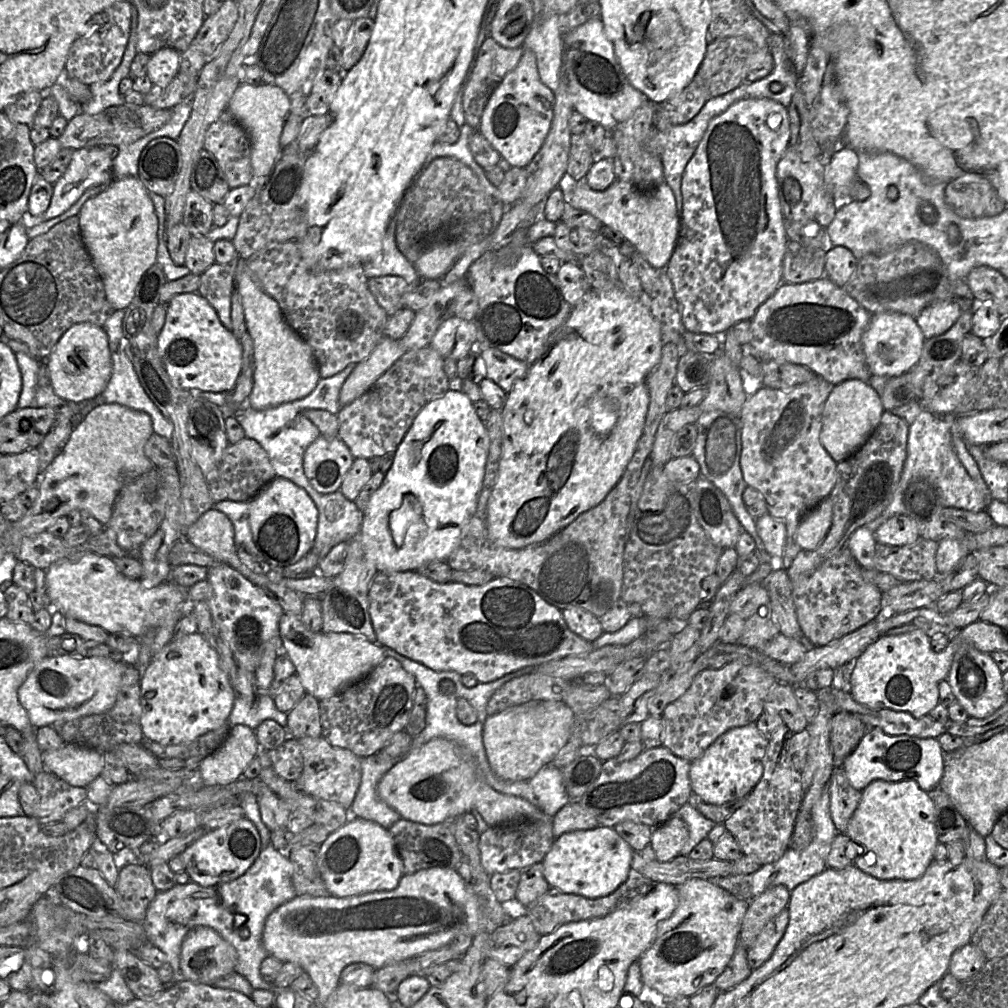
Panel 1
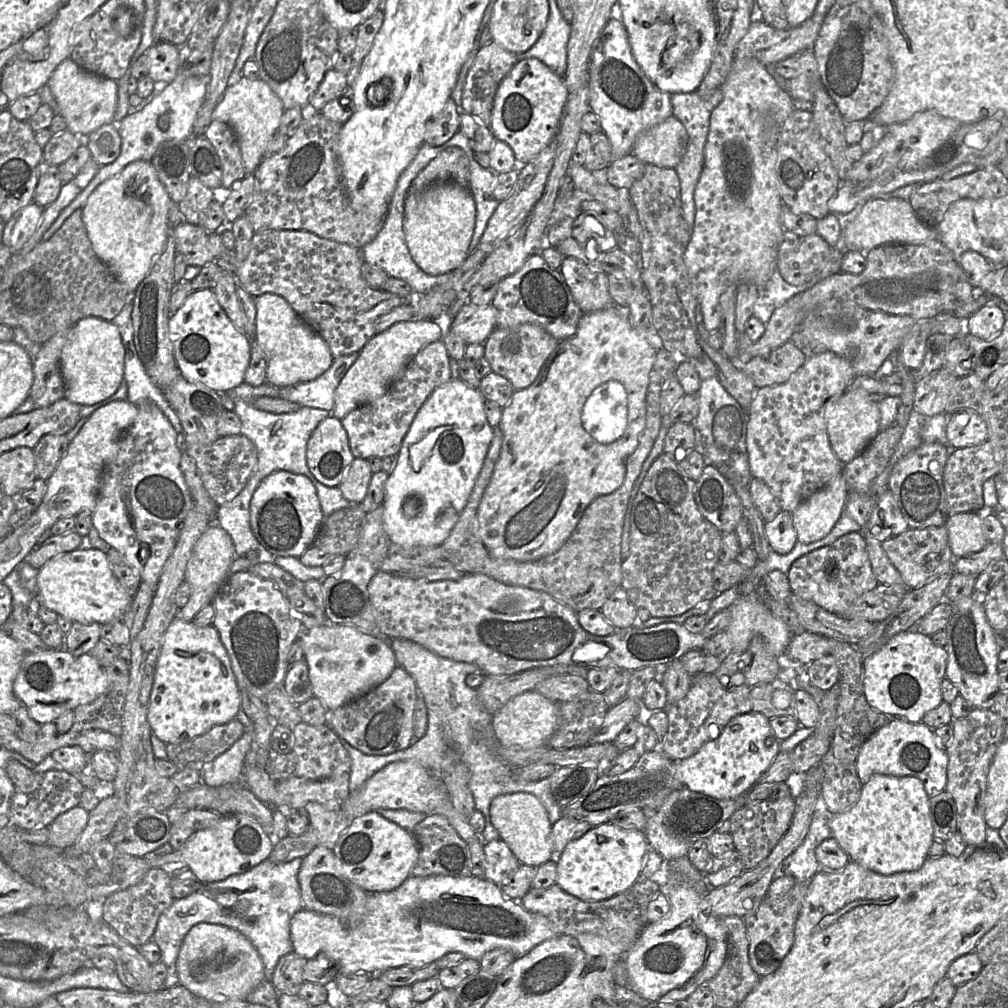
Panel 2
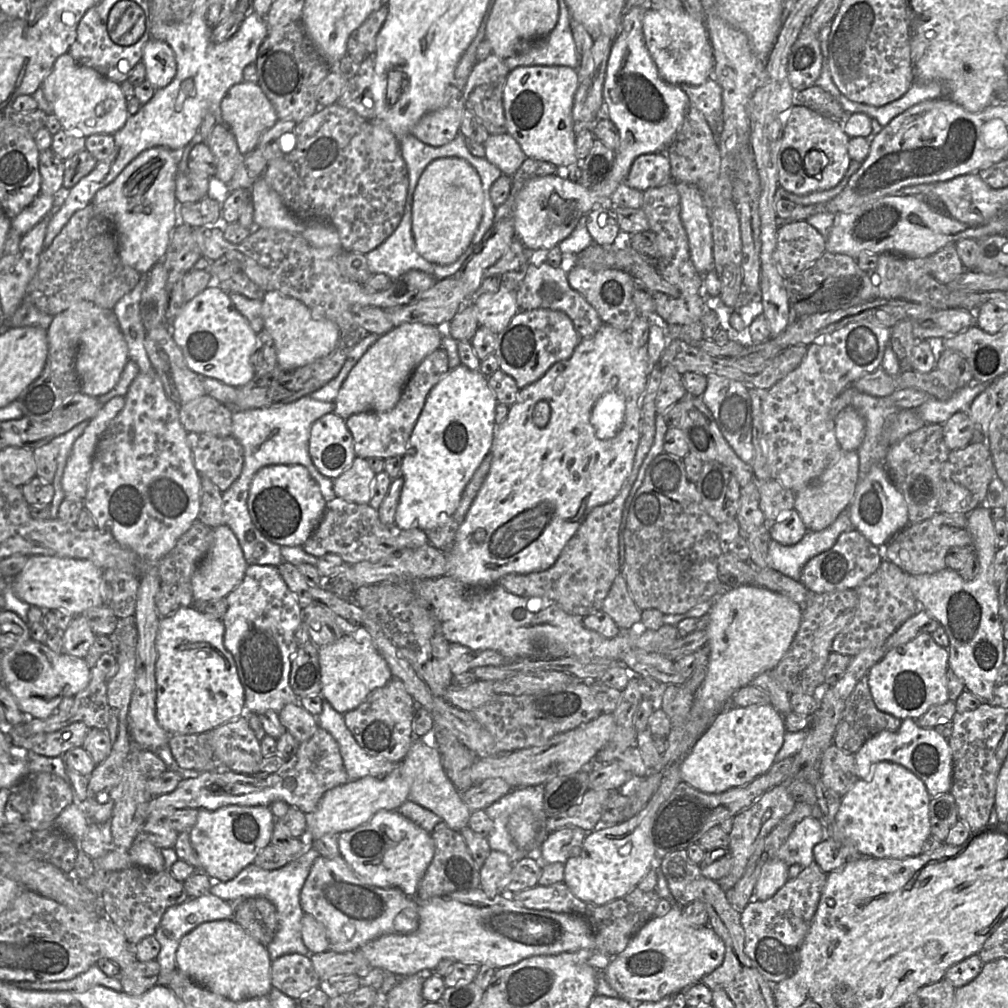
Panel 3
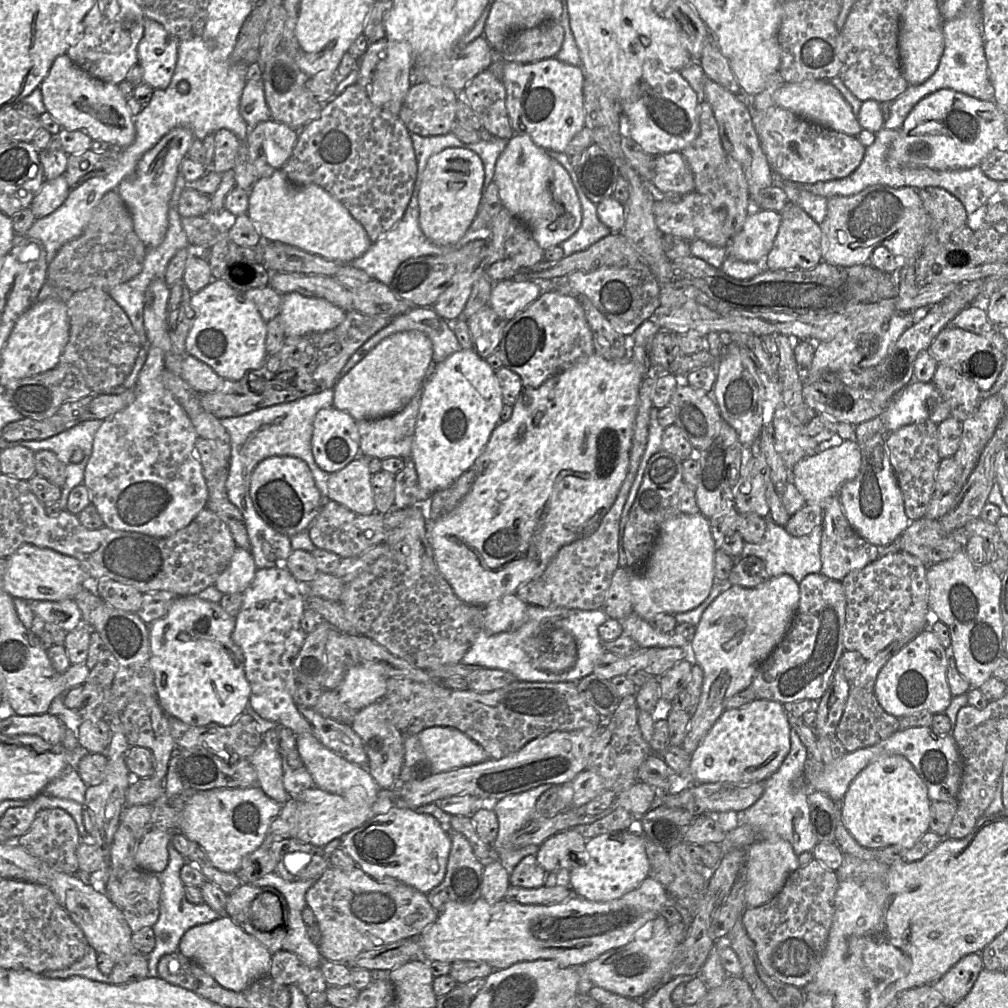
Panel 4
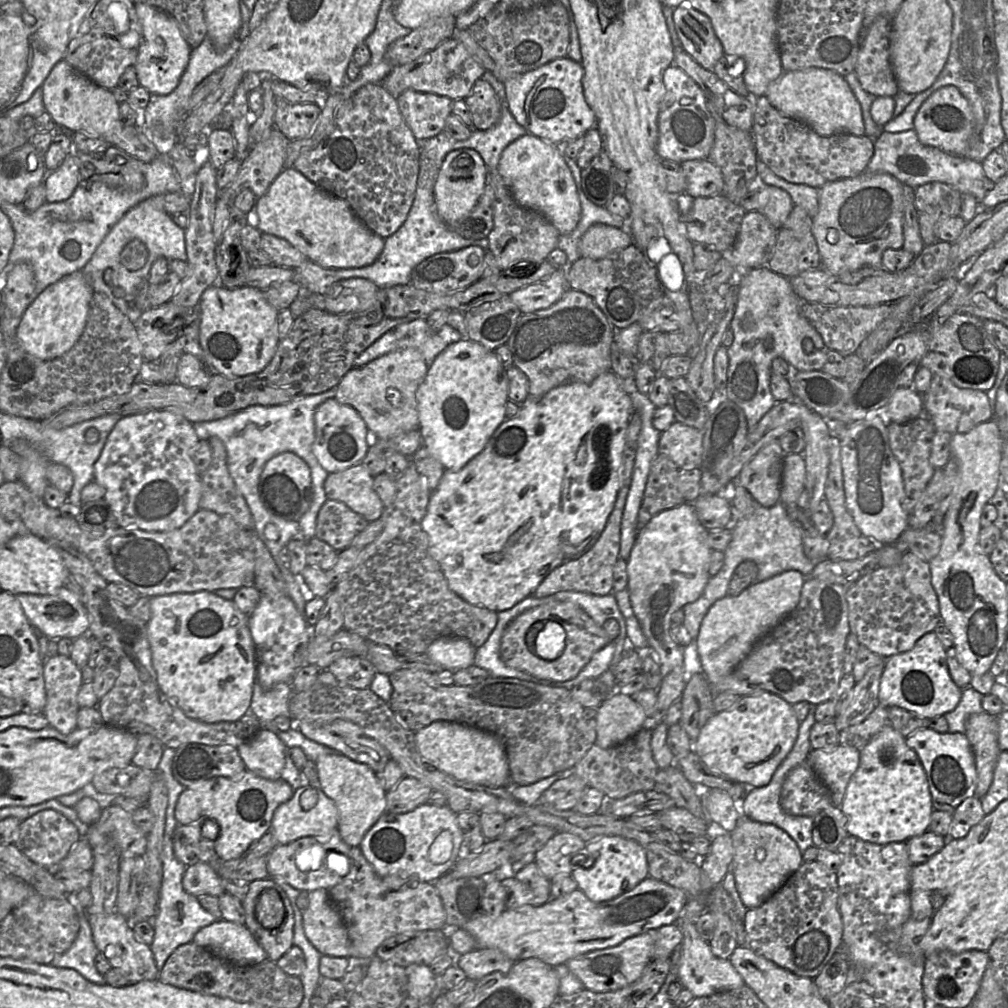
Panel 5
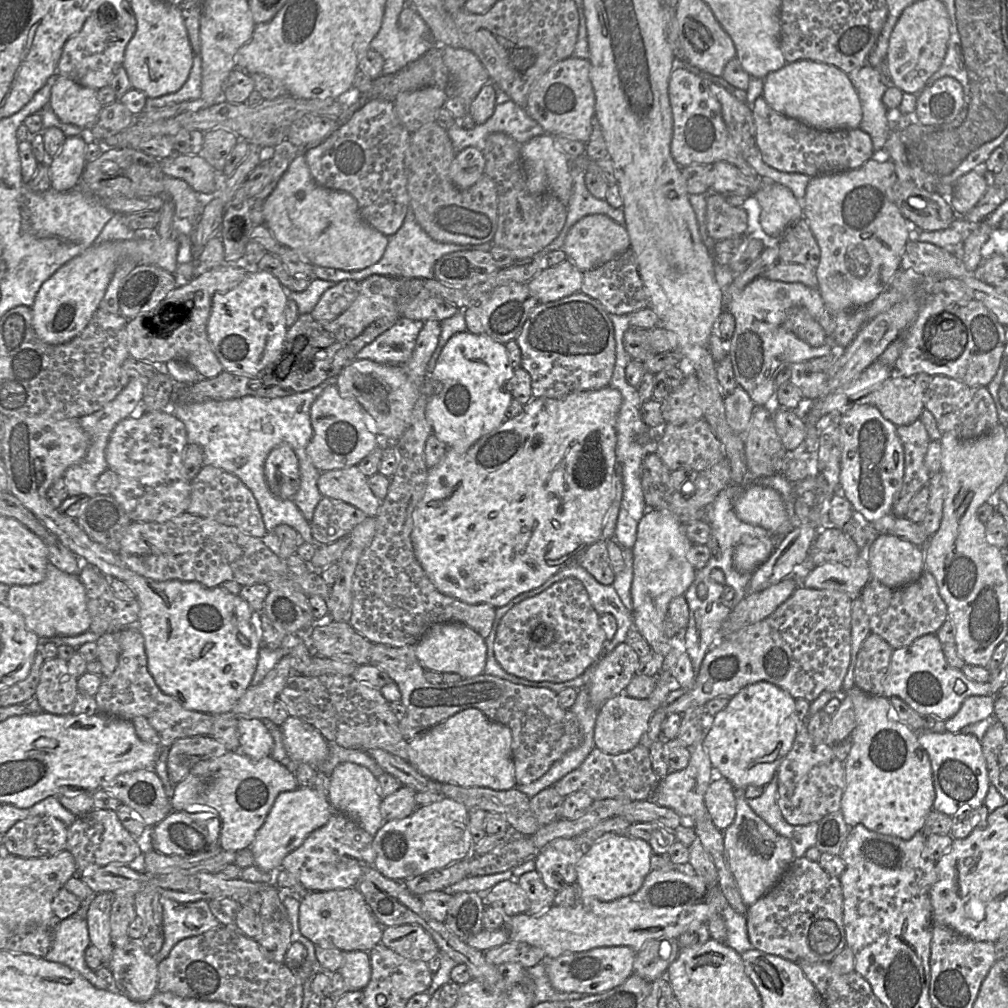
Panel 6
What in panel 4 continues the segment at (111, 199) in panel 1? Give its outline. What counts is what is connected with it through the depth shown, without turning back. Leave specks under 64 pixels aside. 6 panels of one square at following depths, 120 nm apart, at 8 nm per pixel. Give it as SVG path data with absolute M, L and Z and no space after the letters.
M179 126L173 128L139 160L135 172L124 179L116 189L125 202L136 234L147 248L159 246L168 228L169 202L175 187L179 167L195 140L192 130Z

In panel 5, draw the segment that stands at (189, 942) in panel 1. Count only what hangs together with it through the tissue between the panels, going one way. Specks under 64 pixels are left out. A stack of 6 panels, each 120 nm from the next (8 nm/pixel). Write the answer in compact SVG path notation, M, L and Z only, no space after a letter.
M223 918L197 931L192 942L242 966L255 965L269 959L245 925Z

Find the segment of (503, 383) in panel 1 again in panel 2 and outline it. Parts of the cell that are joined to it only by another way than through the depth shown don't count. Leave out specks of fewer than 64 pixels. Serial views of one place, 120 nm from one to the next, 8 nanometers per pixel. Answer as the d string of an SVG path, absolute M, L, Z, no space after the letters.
M525 323L514 328L495 328L485 345L484 357L489 361L492 372L508 379L515 390L532 384L543 364L558 346L559 341L541 326Z

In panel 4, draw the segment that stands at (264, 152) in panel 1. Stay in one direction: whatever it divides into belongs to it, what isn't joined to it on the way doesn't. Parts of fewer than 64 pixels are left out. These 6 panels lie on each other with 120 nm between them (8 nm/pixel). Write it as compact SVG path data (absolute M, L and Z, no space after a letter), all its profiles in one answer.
M247 81L239 103L239 112L250 129L271 119L262 81Z

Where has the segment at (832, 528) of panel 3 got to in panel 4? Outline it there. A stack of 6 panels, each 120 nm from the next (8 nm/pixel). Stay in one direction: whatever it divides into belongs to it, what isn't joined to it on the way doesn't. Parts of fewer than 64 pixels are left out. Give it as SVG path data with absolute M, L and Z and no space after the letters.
M769 515L766 520L766 533L761 543L745 542L740 557L757 556L761 558L766 566L770 577L777 577L783 574L789 574L799 584L809 574L821 574L821 538L823 526L815 527L810 534L801 537L795 537L789 534L784 527L779 526Z

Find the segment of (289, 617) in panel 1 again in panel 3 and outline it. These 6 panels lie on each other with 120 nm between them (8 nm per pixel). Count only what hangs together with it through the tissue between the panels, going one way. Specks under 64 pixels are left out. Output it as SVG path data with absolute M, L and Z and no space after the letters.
M345 634L336 642L319 647L318 653L321 696L343 715L356 709L371 692L384 687L393 679L386 660L365 639Z

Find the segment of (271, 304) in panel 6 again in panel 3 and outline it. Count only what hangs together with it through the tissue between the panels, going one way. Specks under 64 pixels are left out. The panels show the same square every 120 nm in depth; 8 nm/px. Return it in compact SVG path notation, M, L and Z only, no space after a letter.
M207 287L186 302L182 312L173 321L172 335L181 348L188 367L193 372L217 379L233 387L241 387L254 377L253 356L257 351L257 333L237 310L229 293L220 287Z

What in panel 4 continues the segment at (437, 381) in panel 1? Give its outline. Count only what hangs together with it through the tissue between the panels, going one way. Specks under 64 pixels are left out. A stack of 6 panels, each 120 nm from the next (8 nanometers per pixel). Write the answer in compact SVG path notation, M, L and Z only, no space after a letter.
M422 391L417 392L398 413L369 420L356 420L363 455L379 459L410 459Z

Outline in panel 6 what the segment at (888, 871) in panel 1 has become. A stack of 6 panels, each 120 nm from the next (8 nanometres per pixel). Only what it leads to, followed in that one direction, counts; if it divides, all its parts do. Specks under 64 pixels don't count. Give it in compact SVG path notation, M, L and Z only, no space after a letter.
M856 685L843 694L850 696L856 717L852 746L843 762L844 820L850 828L862 824L879 834L909 840L921 832L936 797L928 753L918 742L918 732L898 718L888 698L870 695Z

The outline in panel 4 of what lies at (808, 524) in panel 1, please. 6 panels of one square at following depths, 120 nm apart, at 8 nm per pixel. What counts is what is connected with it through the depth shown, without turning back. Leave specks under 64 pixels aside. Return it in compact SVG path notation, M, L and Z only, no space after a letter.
M856 439L845 440L839 446L818 451L797 463L793 468L793 483L805 498L806 505L819 505L825 508L832 497L839 495L844 483L857 476L860 467L860 444Z

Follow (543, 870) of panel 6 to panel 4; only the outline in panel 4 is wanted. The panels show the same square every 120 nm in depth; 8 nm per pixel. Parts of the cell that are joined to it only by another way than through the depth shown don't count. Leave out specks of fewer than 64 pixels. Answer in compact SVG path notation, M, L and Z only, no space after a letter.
M561 831L547 838L538 849L536 858L547 872L573 866L571 853L583 852L586 839L576 831Z

